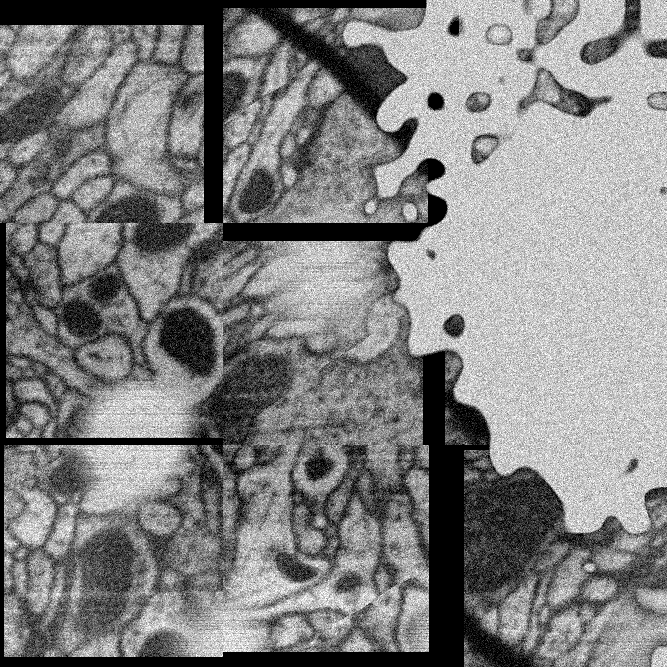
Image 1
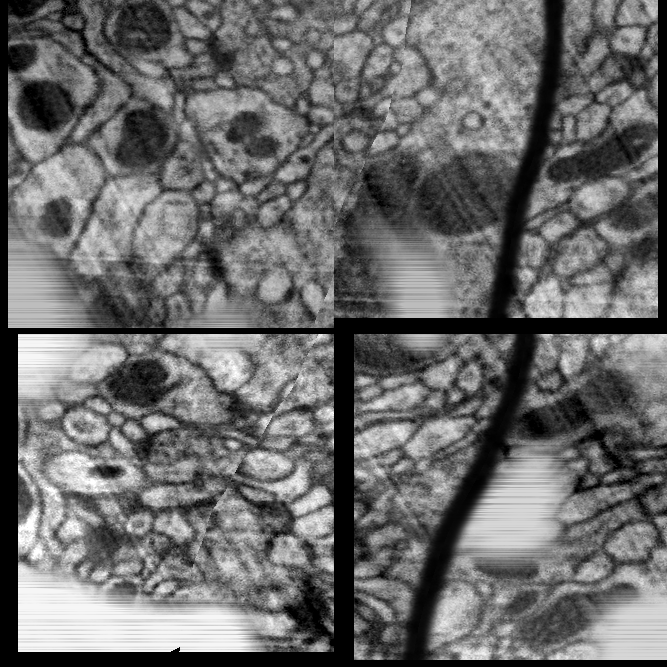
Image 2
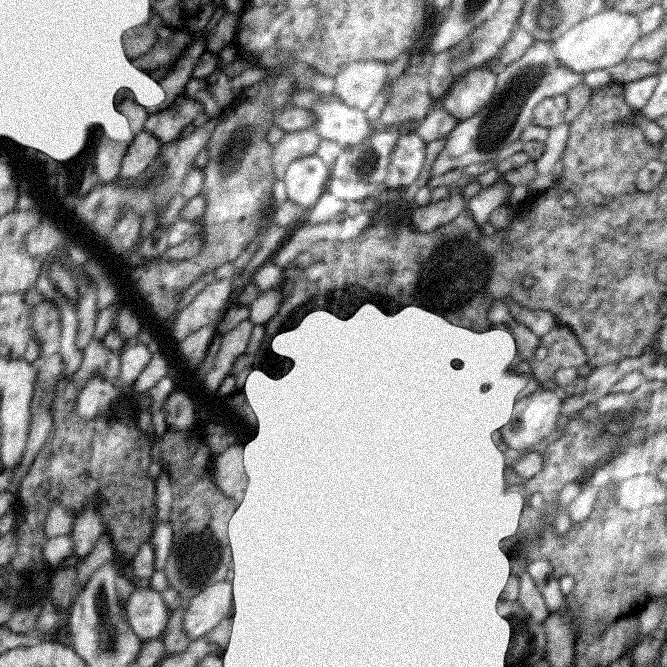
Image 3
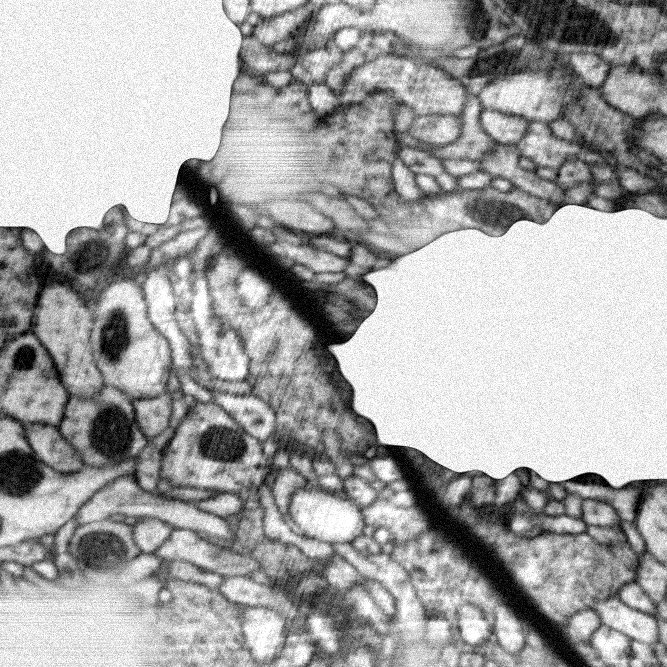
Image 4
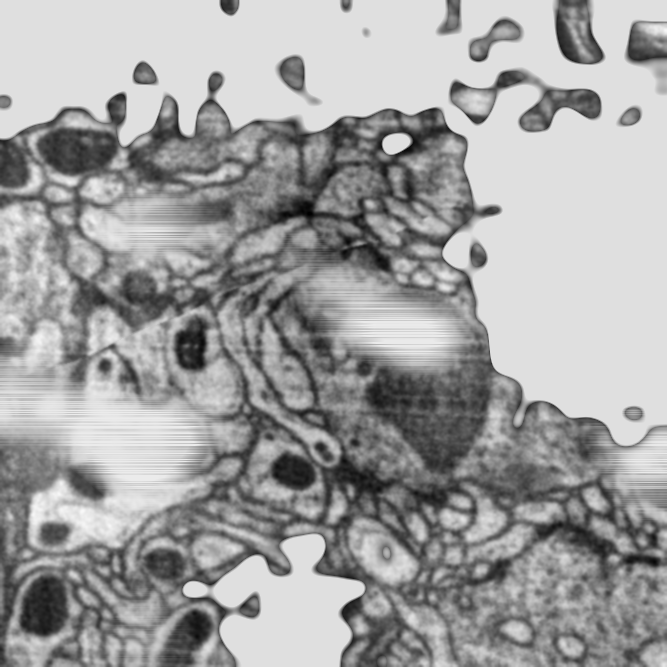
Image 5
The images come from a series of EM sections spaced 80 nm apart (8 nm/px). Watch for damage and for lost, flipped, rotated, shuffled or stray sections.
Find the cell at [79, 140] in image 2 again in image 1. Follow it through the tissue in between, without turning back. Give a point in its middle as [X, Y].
[109, 358]

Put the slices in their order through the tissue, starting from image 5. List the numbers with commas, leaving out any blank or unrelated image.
5, 4, 3, 2, 1

